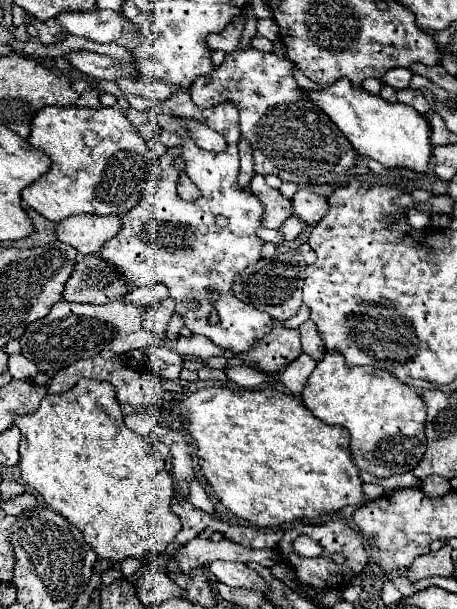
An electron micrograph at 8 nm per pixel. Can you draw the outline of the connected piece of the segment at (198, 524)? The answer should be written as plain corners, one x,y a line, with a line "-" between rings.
172,502
172,510
174,514
182,520
182,530
176,534
176,540
184,546
188,540
196,538
202,530
206,530
208,526
212,526
214,530
220,530
224,524
220,520
210,518
206,512
194,508
190,502

